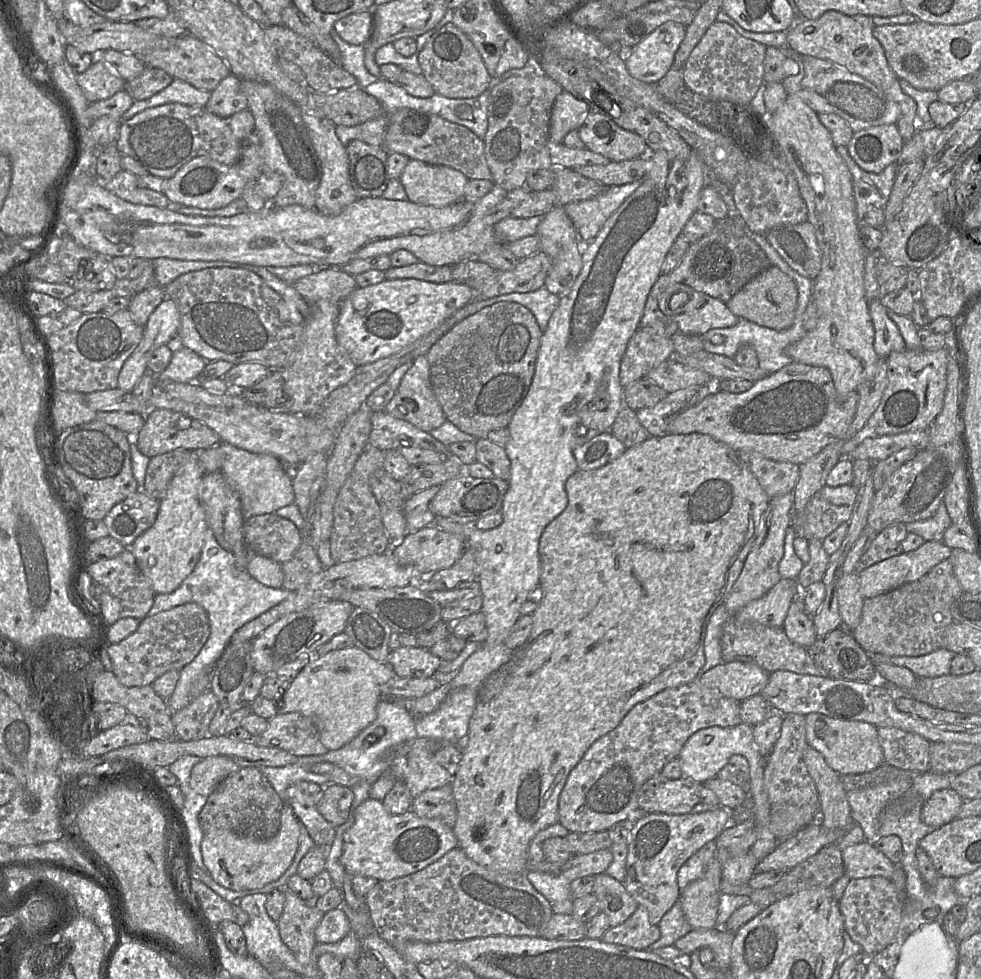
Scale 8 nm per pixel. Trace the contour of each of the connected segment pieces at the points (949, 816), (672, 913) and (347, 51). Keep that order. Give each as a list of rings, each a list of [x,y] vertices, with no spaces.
[[[951,788],[935,791],[922,803],[921,820],[935,828],[943,826],[957,818],[963,803],[964,800]]]
[[[679,900],[662,917],[658,927],[660,937],[649,947],[649,950],[653,952],[658,948],[673,945],[692,930],[684,916]]]
[[[334,29],[331,36],[341,51],[341,65],[357,79],[359,87],[365,88],[379,80],[365,66],[365,45],[347,43]]]

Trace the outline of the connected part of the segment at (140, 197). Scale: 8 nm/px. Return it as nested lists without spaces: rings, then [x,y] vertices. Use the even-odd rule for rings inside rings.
[[[121,169],[104,186],[118,197],[134,203],[167,208],[169,200],[163,192],[144,187],[135,174]]]

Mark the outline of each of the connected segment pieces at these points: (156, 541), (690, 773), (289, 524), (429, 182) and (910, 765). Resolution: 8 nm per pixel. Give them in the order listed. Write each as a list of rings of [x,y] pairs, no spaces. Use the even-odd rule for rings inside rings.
[[[191,451],[159,501],[154,524],[138,536],[130,547],[137,566],[149,579],[155,594],[168,594],[176,590],[199,561],[205,543],[205,532],[209,528],[198,498],[198,487],[204,475],[199,452]]]
[[[740,723],[733,727],[712,726],[700,729],[692,734],[683,745],[678,760],[684,777],[703,784],[716,777],[733,755],[744,756],[750,765],[748,796],[753,799],[753,816],[755,817],[755,827],[758,827],[757,840],[751,847],[751,854],[759,862],[771,854],[778,844],[774,835],[768,829],[770,803],[764,782],[765,760],[754,741],[752,727]]]
[[[271,513],[245,520],[244,541],[250,553],[282,564],[294,556],[302,538],[292,521]]]
[[[410,159],[399,181],[411,202],[444,207],[464,199],[469,179],[452,167]]]
[[[895,727],[877,728],[884,761],[911,773],[925,773],[930,768],[931,742],[924,737]]]

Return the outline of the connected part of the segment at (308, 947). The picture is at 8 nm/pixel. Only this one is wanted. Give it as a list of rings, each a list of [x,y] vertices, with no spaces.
[[[283,889],[286,900],[277,921],[280,937],[300,963],[309,963],[317,943],[315,930],[325,913],[308,906],[290,889]]]

